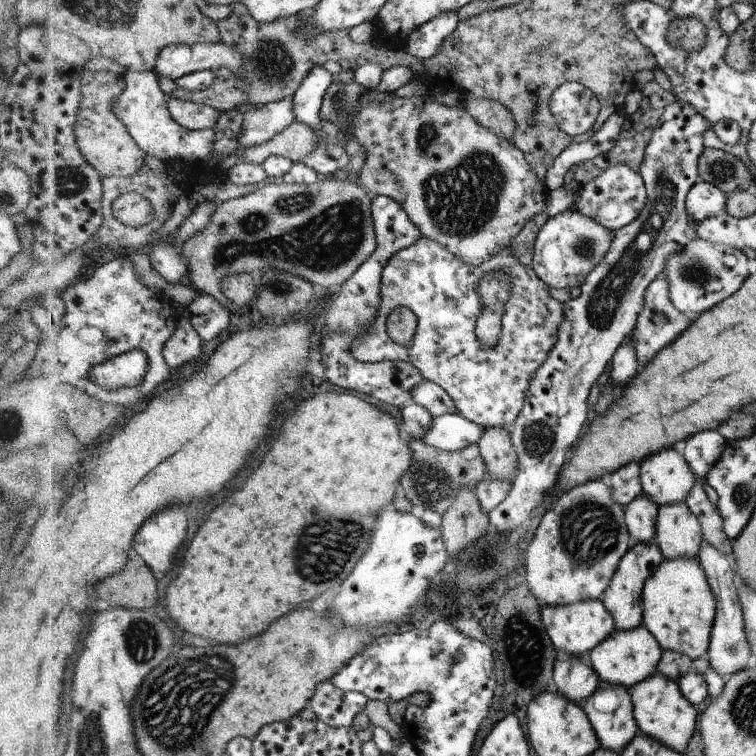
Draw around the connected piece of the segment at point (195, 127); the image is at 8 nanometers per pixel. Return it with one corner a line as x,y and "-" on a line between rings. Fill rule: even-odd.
169,97
172,116
183,126
193,131
214,129
220,118
219,110
210,105

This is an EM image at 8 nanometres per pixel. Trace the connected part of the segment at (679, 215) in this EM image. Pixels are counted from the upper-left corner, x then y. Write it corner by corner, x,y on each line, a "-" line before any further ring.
674,100
672,104
668,104
658,119
650,142
645,148
642,166
640,166
641,176
648,189
648,202
645,210
633,223
616,231
613,247
582,284
580,296
563,302
565,322
561,324
561,330
557,335
557,346
553,348
549,359
538,368
537,376
530,384
525,406
510,430
518,456
517,475
504,502
496,510
489,512
489,526
496,533
520,532
520,526
532,516
536,508
542,506
548,490
556,484
556,480
562,478
562,466
567,461
566,454
572,448
572,444
580,438
582,426
588,418
586,400
590,396
590,388
610,364
616,348
621,347
637,326
641,312
645,310
646,292
653,280
662,276
671,257
682,252
682,248
689,243
689,213
686,200
688,200
689,192
700,180
700,158
705,152
705,132
709,128
709,121
702,114
698,114
694,106
680,102
680,100

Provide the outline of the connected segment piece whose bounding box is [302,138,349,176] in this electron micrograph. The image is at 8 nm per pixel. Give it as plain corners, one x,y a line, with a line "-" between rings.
318,138
317,150
302,160
302,163
310,166
318,174
326,176
326,174
334,174
334,172
346,168
349,158
346,148
330,144
326,138

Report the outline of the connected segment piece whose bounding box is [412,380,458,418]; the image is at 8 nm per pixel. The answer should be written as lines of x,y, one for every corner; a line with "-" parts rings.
426,380
413,392
412,403
429,409
430,414
436,418
444,416
444,414
458,413
456,404
450,395
435,382

